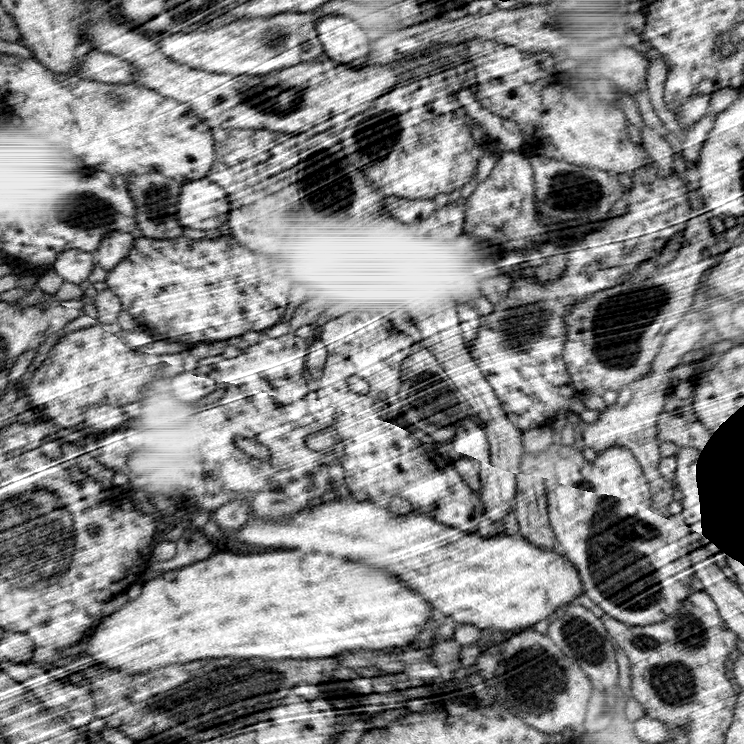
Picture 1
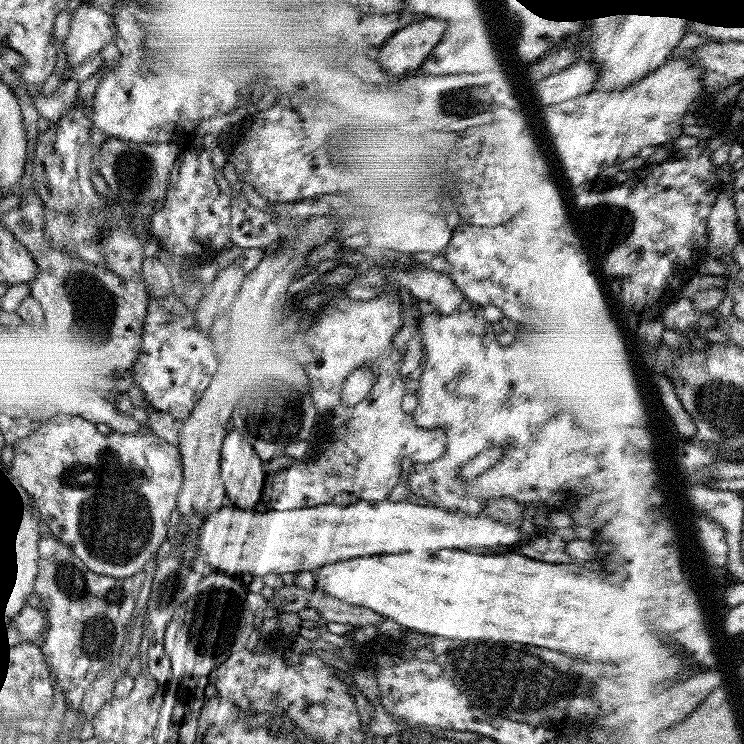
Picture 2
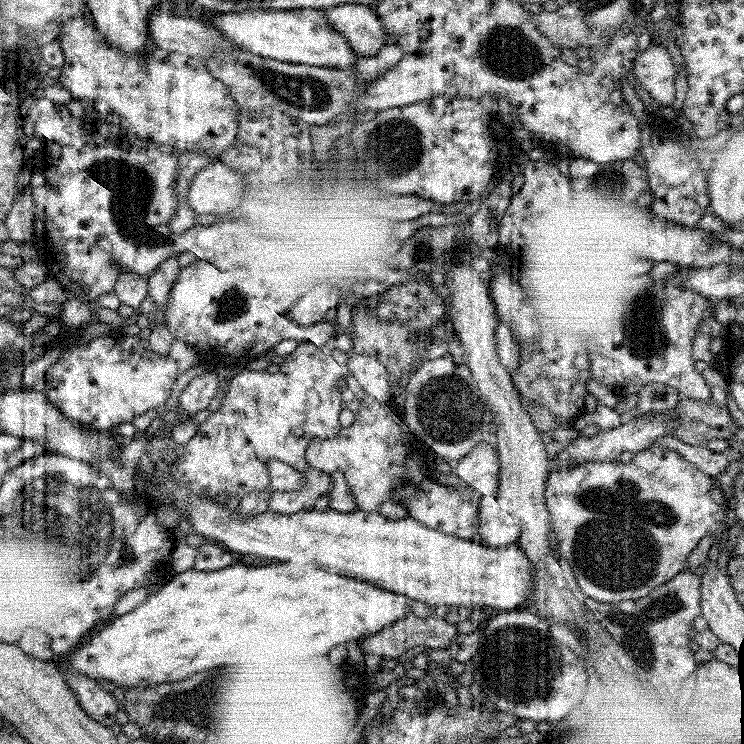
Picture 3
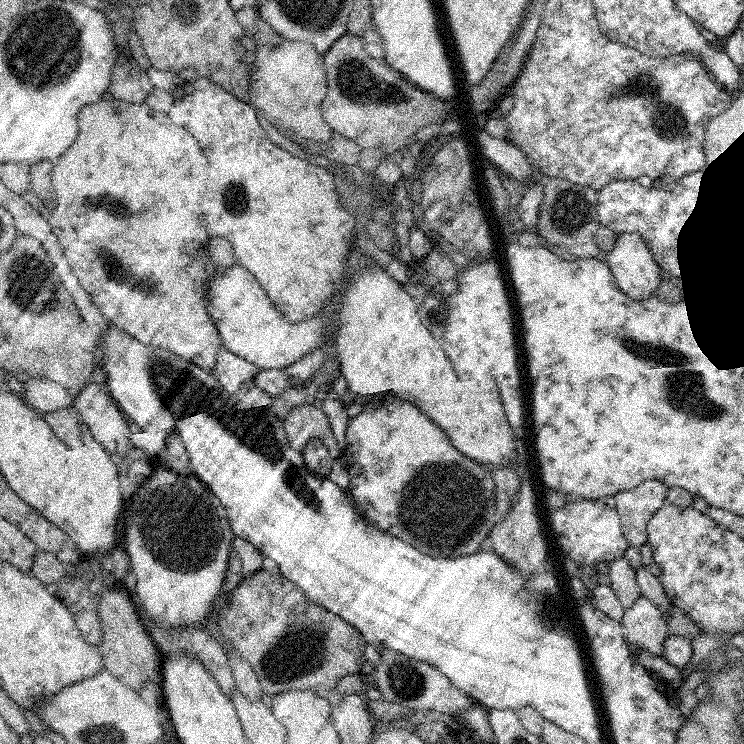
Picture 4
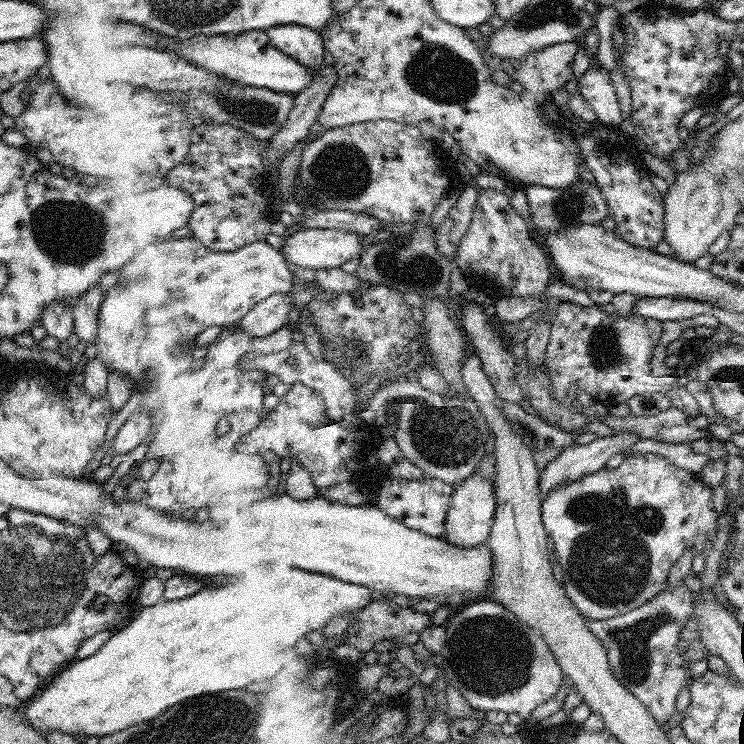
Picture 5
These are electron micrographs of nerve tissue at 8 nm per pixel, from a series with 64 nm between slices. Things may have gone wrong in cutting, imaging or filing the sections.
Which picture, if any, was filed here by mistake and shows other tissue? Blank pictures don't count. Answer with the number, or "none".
4

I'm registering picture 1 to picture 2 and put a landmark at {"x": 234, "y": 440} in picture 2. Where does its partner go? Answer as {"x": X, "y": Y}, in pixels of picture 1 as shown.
{"x": 473, "y": 436}

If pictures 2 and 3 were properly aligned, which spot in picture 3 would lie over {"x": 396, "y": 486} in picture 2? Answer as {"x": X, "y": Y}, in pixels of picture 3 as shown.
{"x": 345, "y": 495}

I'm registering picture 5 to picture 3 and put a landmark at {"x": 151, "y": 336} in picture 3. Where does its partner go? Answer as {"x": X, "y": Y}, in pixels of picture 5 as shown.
{"x": 83, "y": 370}

